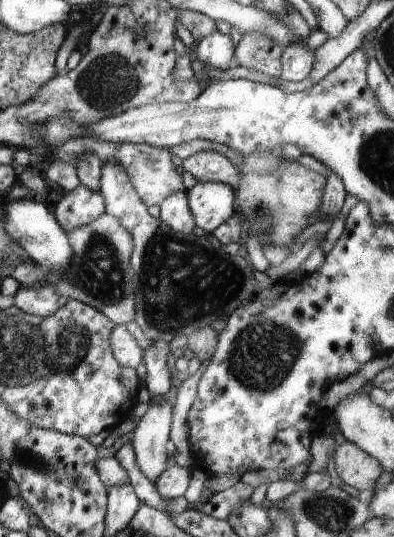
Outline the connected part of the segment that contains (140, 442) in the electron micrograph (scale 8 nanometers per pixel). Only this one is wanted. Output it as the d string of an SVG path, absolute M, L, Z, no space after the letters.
M167 394L151 399L151 406L137 422L132 448L139 469L153 482L165 471L167 441L172 424L171 403Z

